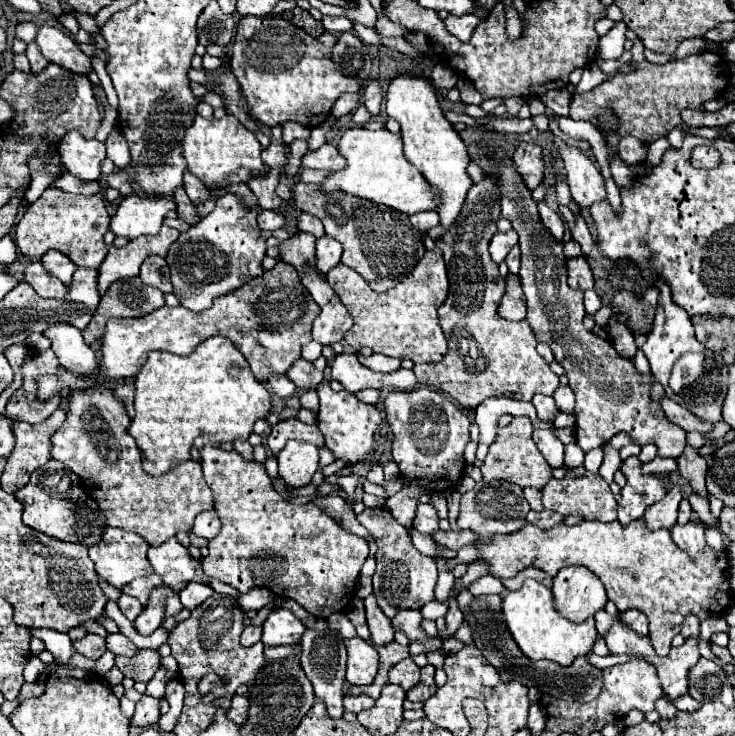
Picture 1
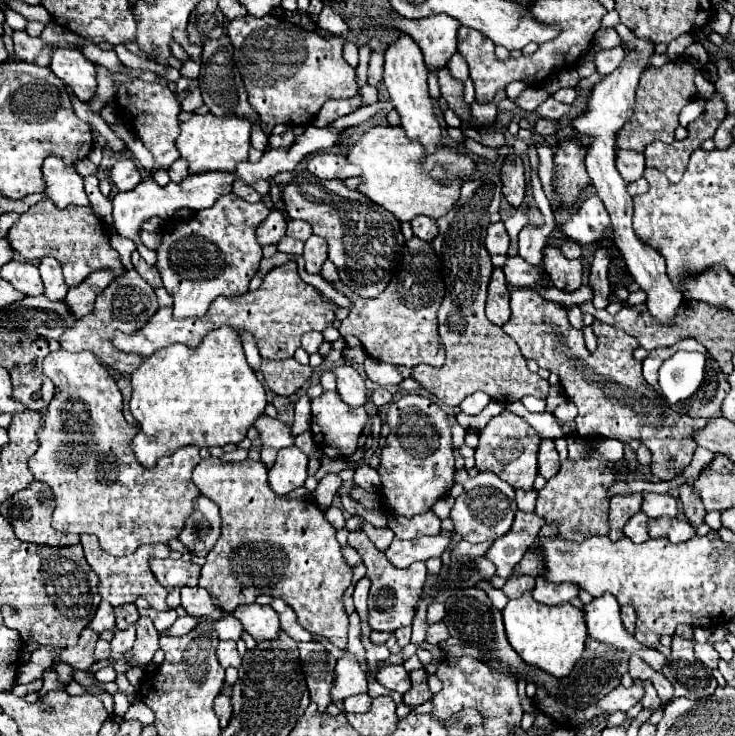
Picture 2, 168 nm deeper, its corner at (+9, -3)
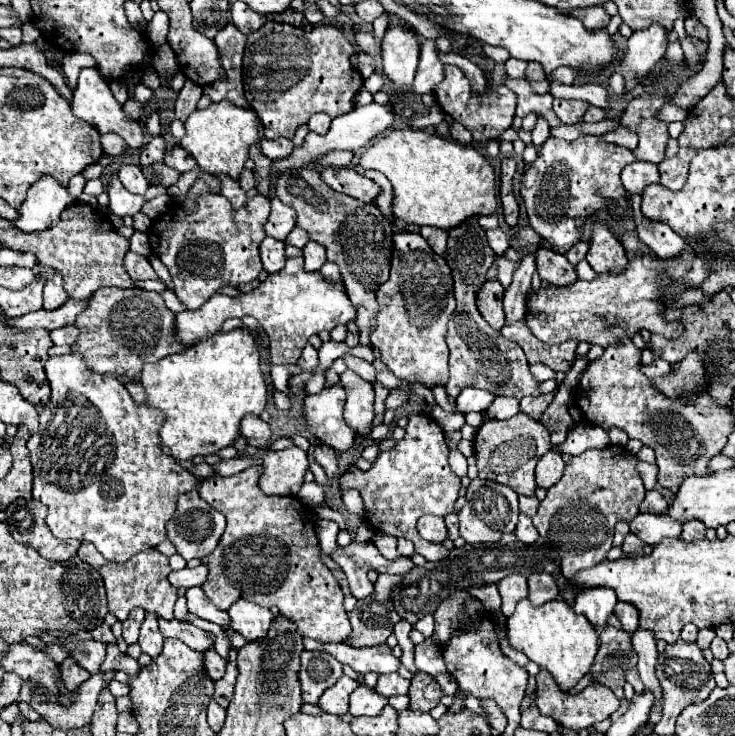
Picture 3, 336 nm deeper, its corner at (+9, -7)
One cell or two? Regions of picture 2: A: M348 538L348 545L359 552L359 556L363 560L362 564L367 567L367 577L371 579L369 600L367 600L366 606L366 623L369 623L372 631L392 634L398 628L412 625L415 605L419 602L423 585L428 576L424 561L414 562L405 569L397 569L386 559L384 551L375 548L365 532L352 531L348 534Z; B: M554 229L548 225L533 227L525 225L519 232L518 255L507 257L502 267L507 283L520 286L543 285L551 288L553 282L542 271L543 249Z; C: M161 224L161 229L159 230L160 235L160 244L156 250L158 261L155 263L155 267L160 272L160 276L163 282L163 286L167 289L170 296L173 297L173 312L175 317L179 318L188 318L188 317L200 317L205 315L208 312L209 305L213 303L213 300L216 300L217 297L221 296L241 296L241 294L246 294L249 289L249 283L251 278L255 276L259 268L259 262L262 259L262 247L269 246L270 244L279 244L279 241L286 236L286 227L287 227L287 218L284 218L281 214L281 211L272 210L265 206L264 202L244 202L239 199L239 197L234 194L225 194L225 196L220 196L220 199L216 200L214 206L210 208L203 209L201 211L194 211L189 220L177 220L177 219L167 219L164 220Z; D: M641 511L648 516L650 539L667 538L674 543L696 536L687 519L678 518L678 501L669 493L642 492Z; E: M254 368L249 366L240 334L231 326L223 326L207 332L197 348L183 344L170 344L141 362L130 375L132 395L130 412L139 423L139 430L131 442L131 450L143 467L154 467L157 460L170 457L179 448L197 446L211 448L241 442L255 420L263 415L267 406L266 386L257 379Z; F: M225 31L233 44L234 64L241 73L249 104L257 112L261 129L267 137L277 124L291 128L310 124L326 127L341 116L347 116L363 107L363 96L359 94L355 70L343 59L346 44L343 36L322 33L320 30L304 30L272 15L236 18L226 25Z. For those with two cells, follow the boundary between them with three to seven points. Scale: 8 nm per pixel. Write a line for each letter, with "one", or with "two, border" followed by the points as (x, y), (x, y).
A: one
B: two, border (518, 254), (525, 262), (540, 267)
C: two, border (270, 211), (255, 231), (256, 242), (261, 247)
D: two, border (676, 517), (665, 515), (649, 519)
E: one
F: two, border (358, 94), (346, 98), (329, 99), (316, 112), (311, 123)

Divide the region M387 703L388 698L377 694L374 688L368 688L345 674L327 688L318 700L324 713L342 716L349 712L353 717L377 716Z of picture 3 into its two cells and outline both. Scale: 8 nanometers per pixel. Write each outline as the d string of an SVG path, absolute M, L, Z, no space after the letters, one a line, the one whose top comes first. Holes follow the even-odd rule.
M345 674L341 675L336 684L323 692L321 699L318 700L318 705L324 713L336 714L336 716L346 714L349 711L350 696L360 683Z
M360 683L350 696L349 714L353 717L377 716L388 703L388 698L380 696L374 688Z

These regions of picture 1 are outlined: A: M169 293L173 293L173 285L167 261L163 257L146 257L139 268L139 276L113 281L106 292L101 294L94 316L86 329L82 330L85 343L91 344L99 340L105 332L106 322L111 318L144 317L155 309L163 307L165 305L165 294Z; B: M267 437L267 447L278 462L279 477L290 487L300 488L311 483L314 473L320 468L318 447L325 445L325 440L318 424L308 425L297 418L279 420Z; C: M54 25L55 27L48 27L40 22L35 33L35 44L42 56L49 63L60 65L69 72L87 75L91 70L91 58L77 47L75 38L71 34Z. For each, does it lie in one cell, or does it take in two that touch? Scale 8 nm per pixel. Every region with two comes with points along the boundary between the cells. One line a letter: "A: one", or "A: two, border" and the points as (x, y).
A: two, border (139, 275), (139, 279), (144, 284), (158, 288), (164, 294)
B: two, border (317, 447), (311, 442), (290, 438), (277, 455)
C: one

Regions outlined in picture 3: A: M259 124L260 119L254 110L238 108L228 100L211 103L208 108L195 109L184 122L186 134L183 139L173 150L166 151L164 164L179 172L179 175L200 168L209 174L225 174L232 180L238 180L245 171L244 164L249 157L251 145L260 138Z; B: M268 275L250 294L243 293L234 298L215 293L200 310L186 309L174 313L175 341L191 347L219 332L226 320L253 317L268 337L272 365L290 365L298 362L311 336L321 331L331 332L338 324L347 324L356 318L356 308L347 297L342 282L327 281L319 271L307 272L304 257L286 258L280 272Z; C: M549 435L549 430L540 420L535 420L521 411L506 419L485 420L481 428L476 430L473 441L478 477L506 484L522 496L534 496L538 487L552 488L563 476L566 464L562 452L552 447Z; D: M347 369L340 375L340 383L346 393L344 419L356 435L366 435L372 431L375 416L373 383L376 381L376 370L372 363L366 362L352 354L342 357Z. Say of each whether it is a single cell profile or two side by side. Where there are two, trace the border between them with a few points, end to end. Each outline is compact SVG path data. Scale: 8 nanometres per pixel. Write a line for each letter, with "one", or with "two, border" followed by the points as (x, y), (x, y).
A: two, border (178, 144), (196, 162), (198, 167)
B: one
C: two, border (552, 448), (536, 462), (534, 476), (538, 486)
D: two, border (347, 369), (354, 371), (372, 383)

